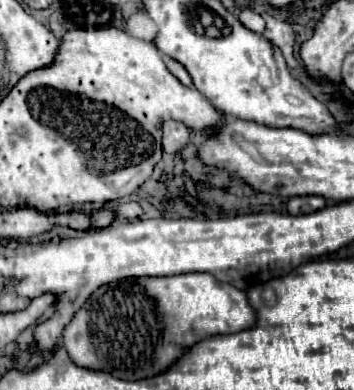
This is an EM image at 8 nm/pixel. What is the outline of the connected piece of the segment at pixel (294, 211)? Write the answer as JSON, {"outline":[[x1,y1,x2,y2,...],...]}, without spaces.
{"outline":[[307,195,307,197,291,197,287,203,287,209,291,215,309,215,325,207,325,199,317,195]]}

